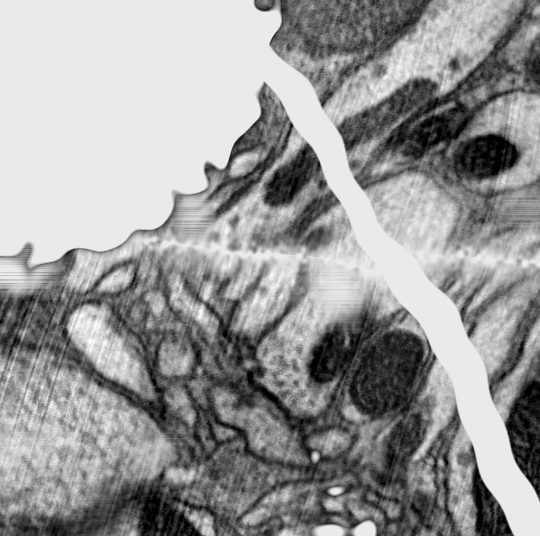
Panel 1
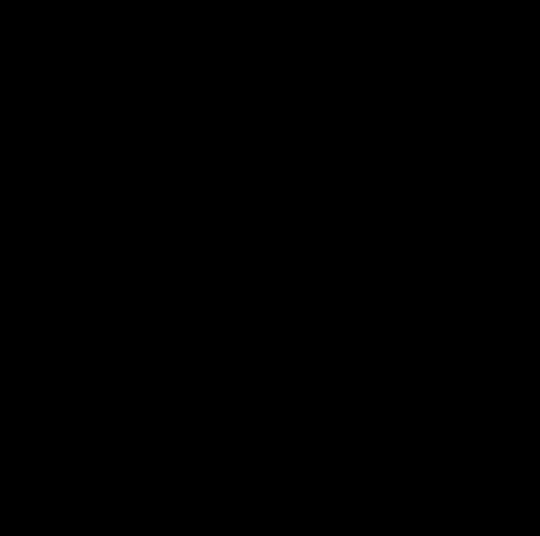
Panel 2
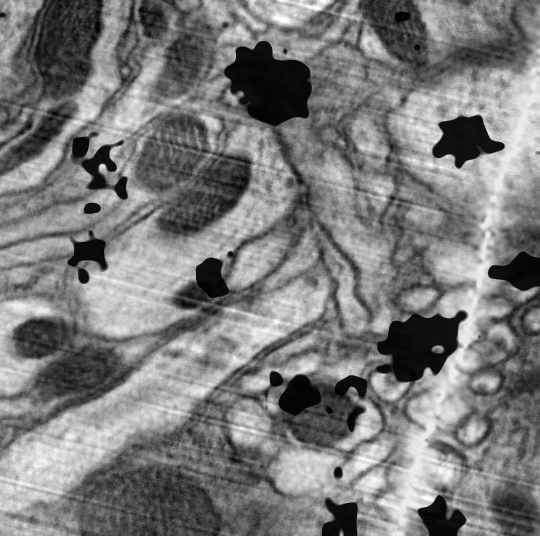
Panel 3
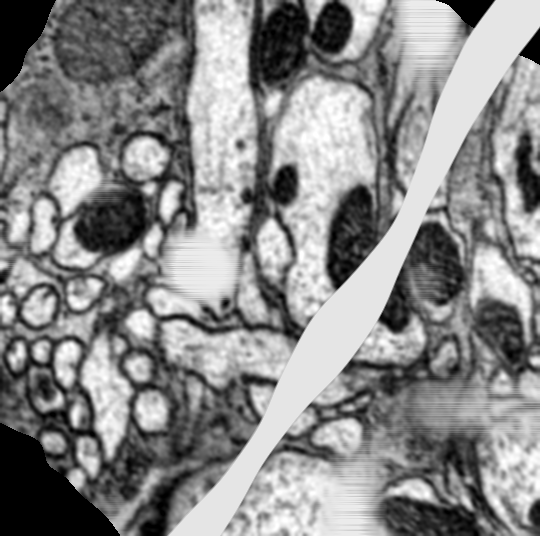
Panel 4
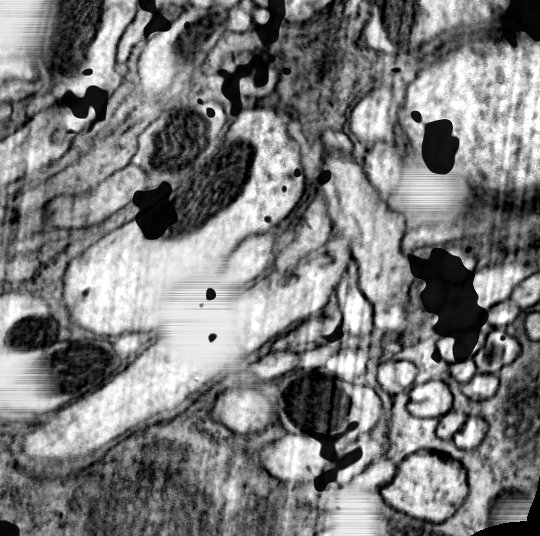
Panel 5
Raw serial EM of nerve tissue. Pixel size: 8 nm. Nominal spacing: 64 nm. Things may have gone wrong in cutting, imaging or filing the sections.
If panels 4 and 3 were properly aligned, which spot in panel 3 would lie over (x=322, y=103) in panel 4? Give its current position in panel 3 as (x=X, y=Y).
(x=101, y=309)

